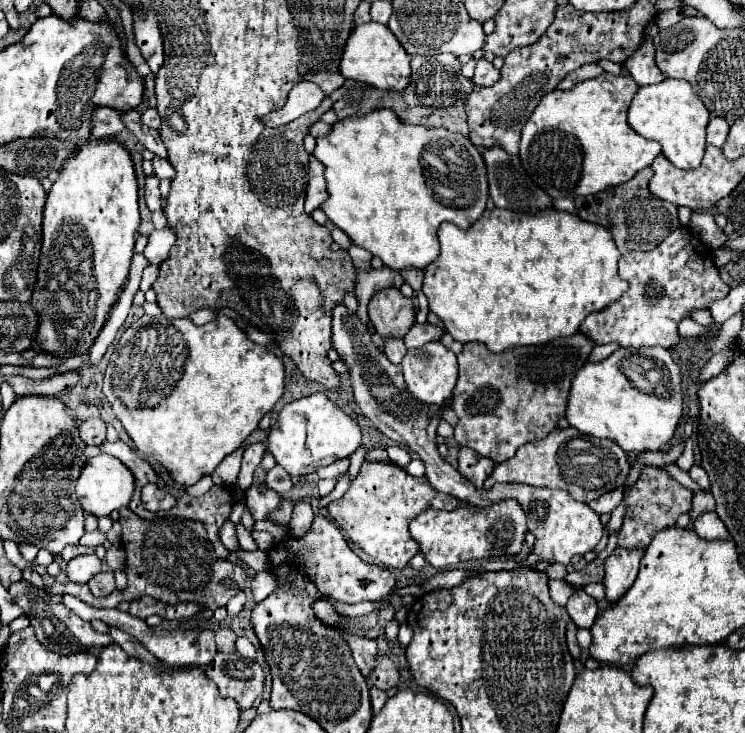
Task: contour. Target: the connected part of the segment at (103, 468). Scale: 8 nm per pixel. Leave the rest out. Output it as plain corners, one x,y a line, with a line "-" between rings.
99,453
95,457
89,457
81,469
81,475
77,479
77,487
75,493
79,497
79,503
83,507
83,511
95,515
95,517
105,517
115,509
125,507
131,501
135,489
135,481
133,475
129,473
129,469
125,469
125,465
121,461
117,461
115,457
109,457
105,453

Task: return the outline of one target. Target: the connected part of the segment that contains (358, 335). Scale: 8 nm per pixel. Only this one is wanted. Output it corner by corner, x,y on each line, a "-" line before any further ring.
337,305
333,311
333,347
341,353
341,359
349,365
351,383
355,389
355,401
361,411
373,421
373,425
389,439
405,445
421,457
421,429
429,433
429,405
415,399
403,381
401,365
393,365
385,353
373,343
365,323
351,313
345,305

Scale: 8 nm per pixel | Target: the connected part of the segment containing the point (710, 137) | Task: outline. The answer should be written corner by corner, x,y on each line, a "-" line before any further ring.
713,117
707,125
707,143
715,145
715,147
723,147
723,143
727,139
727,131
729,131
729,121

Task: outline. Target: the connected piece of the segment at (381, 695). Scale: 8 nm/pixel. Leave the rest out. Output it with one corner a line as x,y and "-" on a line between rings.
371,685
371,705
373,705
373,713
375,715
383,709
385,701
387,701
387,693
381,691
381,689
377,689
375,685

